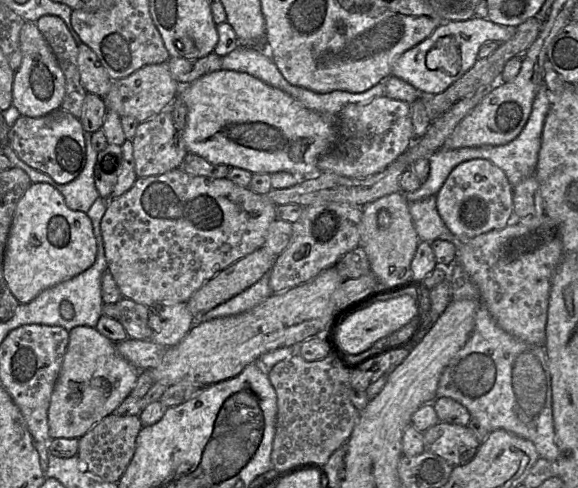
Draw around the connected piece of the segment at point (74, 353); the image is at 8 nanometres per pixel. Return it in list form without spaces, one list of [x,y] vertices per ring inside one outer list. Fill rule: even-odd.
[[[77,326],[69,331],[69,342],[48,408],[50,439],[84,436],[93,426],[111,415],[131,394],[139,373],[122,357],[116,343],[96,328]]]

